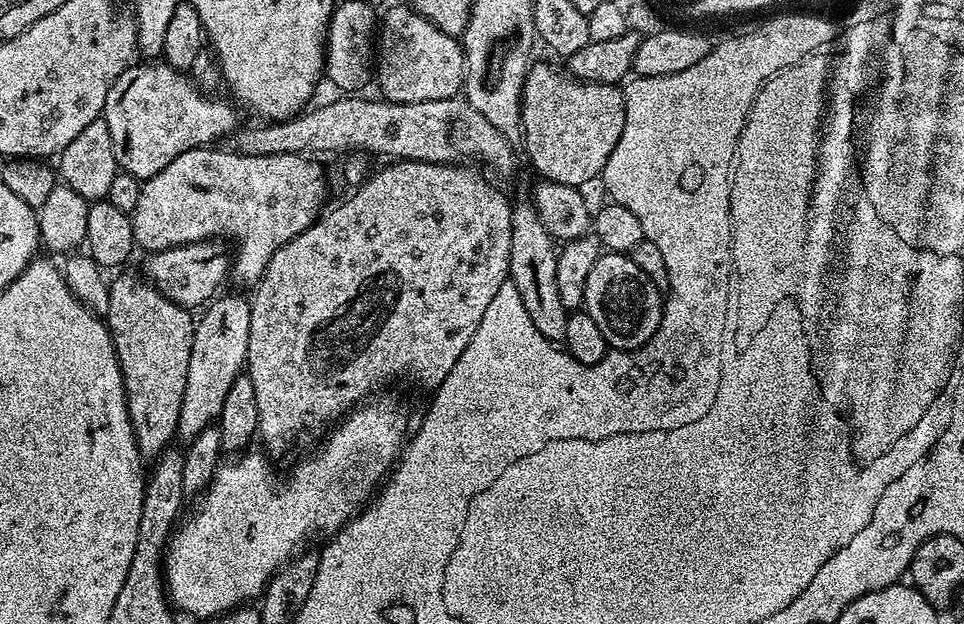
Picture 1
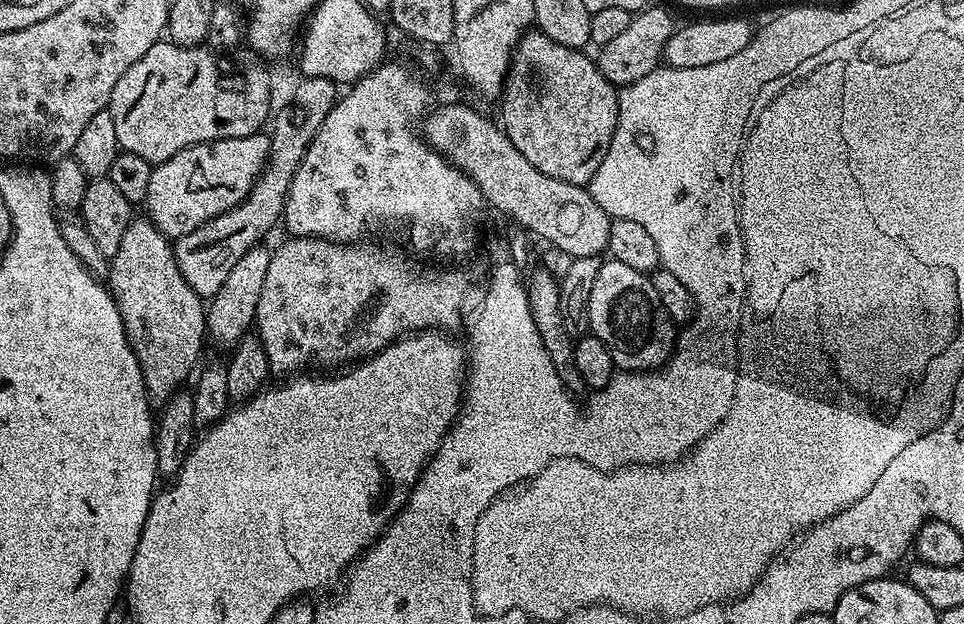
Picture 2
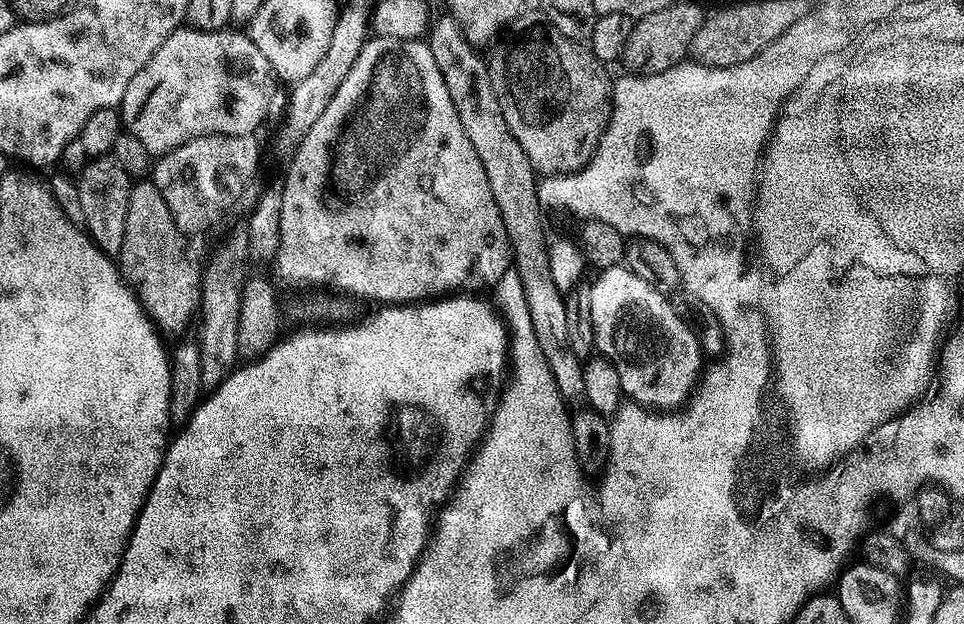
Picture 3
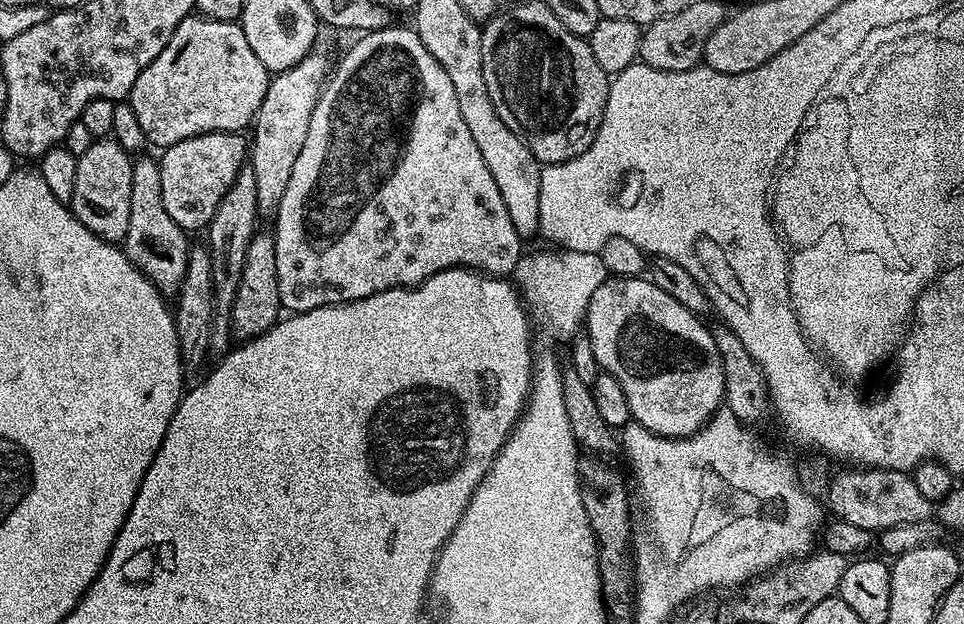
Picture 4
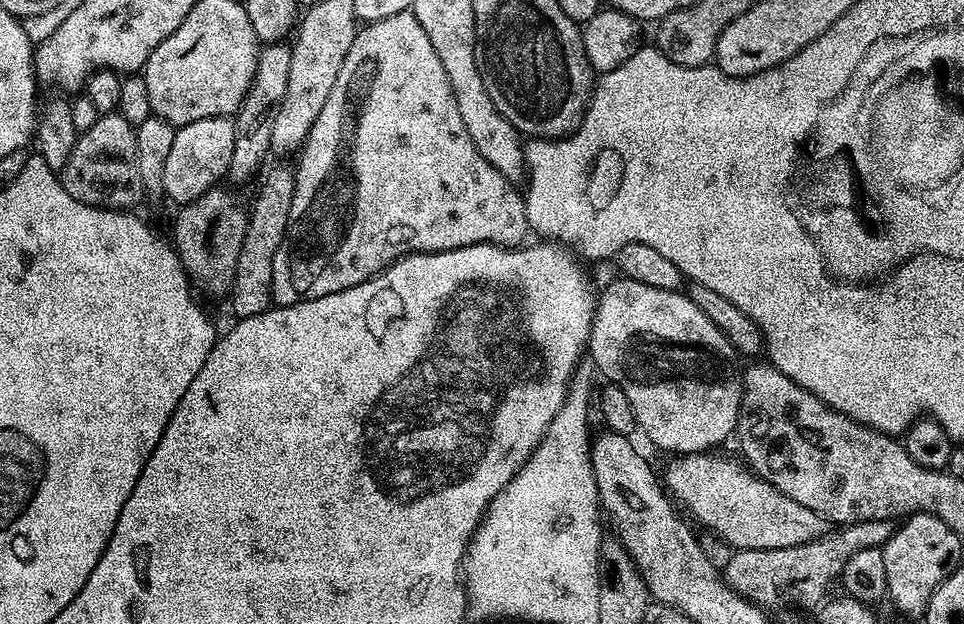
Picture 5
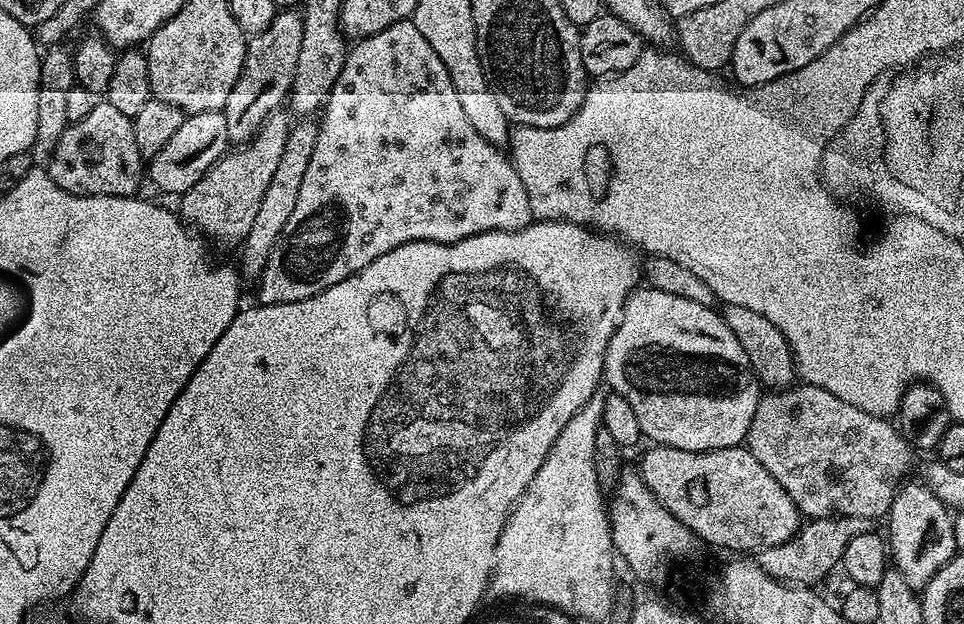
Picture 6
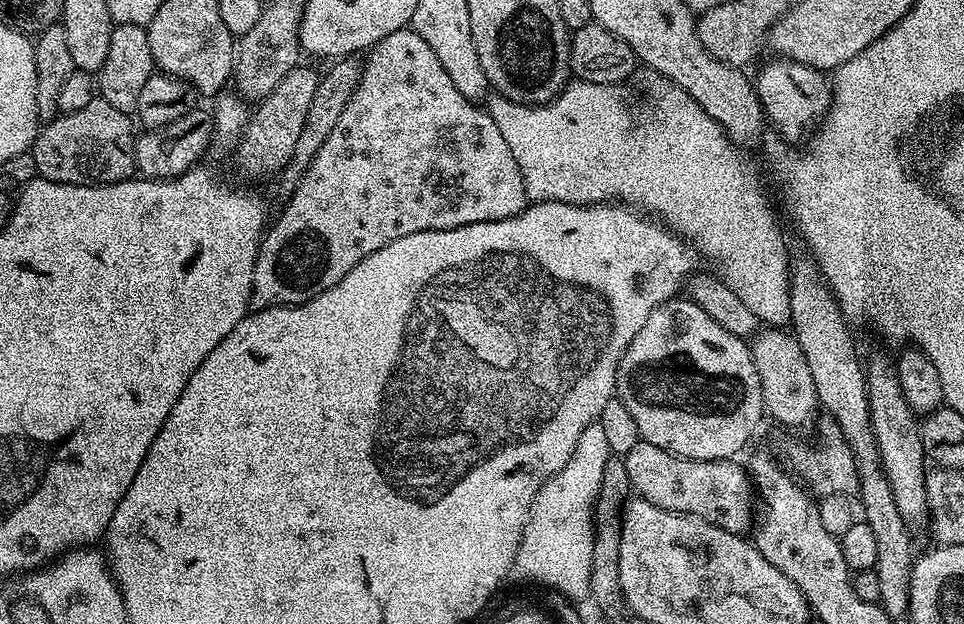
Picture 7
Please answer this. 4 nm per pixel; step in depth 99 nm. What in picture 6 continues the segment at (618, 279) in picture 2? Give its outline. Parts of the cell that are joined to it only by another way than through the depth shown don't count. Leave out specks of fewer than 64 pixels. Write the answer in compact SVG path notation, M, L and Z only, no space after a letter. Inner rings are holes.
M651 286L637 287L624 304L624 317L620 320L620 325L616 327L606 346L603 379L606 384L609 384L607 387L611 391L622 394L622 398L626 398L626 402L630 402L634 414L638 418L638 426L642 426L644 436L652 439L653 445L665 444L671 448L691 452L709 452L719 448L734 448L743 445L748 439L750 422L754 418L754 410L762 395L762 385L756 379L756 375L752 373L752 364L746 358L746 350L742 350L742 346L738 346L738 338L734 338L730 326L715 307L698 306L698 302L690 302L690 298L678 298L674 294L666 294L666 290L658 290Z

